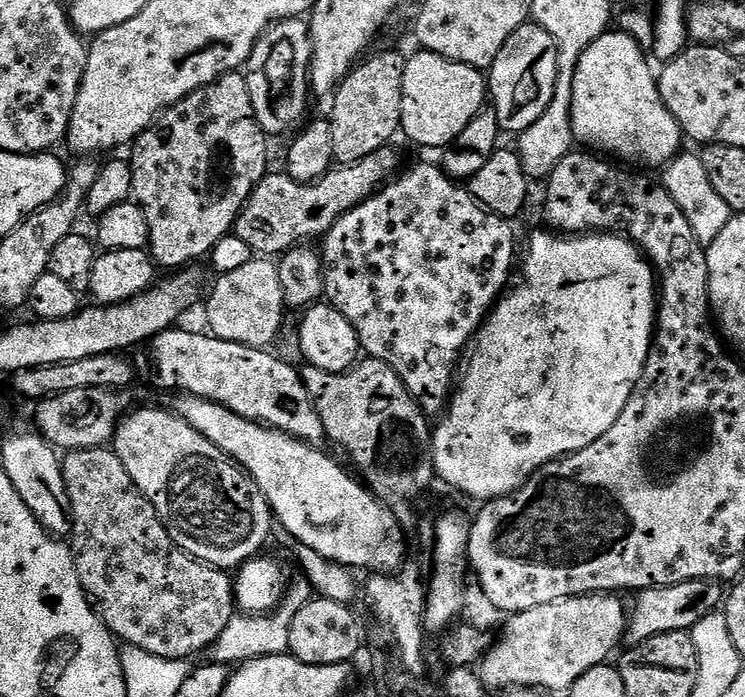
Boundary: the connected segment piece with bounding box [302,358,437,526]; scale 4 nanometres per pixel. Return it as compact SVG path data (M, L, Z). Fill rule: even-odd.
M361 359L349 372L342 374L330 374L317 368L305 367L302 375L304 385L316 405L316 413L322 418L325 437L344 447L359 479L383 504L392 509L393 516L401 525L407 526L412 520L412 500L418 499L431 486L432 480L437 479L436 467L432 461L433 429L430 424L428 428L429 417L424 409L412 397L410 390L406 390L402 378L398 378L395 370L381 360Z

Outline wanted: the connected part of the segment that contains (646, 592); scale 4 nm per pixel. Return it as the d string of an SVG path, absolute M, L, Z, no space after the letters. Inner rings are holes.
M691 580L678 582L674 586L641 588L635 593L636 609L631 609L626 629L626 640L629 645L646 642L658 634L686 632L692 629L706 614L717 611L725 599L726 592L715 580Z

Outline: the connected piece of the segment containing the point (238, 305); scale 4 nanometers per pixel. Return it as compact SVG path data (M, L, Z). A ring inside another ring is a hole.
M254 258L225 276L216 276L216 285L208 296L207 331L226 342L267 349L276 340L284 324L284 291L280 269L271 259Z

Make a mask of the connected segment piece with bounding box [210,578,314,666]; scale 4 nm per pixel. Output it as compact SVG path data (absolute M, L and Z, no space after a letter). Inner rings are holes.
M297 578L291 581L290 587L284 593L284 599L280 602L280 607L275 612L267 614L237 614L232 617L230 626L222 630L222 638L213 644L210 649L210 656L215 663L227 664L229 666L239 666L245 660L257 660L263 656L283 656L288 652L290 642L290 626L294 622L294 614L302 610L309 600L313 599L312 587L307 580Z

